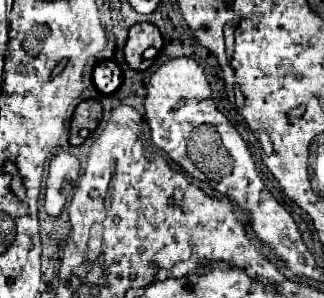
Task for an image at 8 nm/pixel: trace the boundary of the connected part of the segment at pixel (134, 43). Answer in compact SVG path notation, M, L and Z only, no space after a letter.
M150 22L134 24L130 28L130 36L124 46L124 56L126 56L126 62L130 64L130 68L134 68L134 70L148 70L150 68L152 62L142 58L142 52L150 46L156 46L156 48L164 46L158 26L150 24Z

